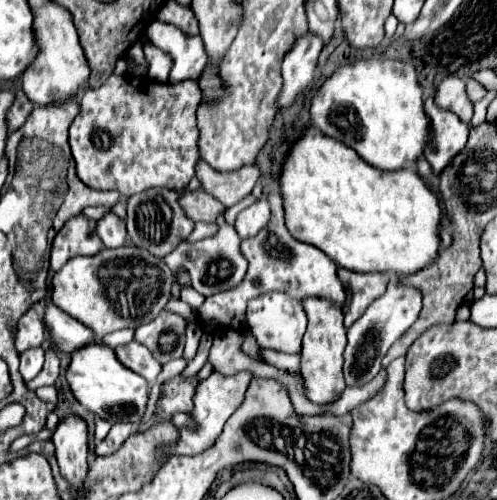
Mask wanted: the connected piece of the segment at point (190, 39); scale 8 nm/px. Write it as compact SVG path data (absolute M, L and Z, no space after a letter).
M155 20L147 28L147 36L151 42L161 48L163 52L169 52L173 60L169 82L176 84L181 80L195 80L198 82L208 57L203 48L203 40L199 36L187 36L181 30L177 30L171 24L163 24Z

